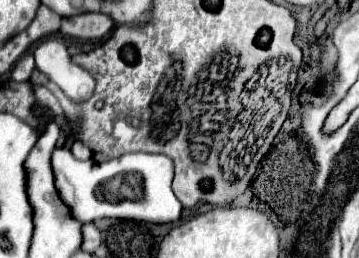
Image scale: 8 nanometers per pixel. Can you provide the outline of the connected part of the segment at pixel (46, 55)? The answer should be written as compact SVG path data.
M60 40L40 42L34 50L34 62L72 102L84 102L94 94L96 82L92 74L70 58L68 48Z

